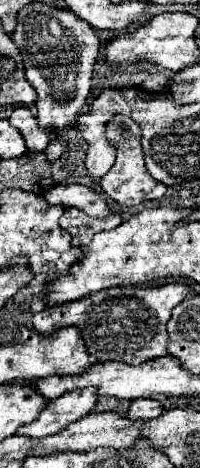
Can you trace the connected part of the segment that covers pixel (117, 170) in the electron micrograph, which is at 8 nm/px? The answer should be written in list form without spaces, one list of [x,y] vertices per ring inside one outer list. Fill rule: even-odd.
[[[114,115],[106,125],[106,138],[116,148],[116,160],[110,172],[100,182],[104,192],[122,206],[136,206],[144,200],[158,200],[164,197],[166,186],[154,180],[144,166],[144,154],[140,146],[140,126],[129,116]],[[122,124],[128,129],[127,136],[122,136],[120,131]]]

